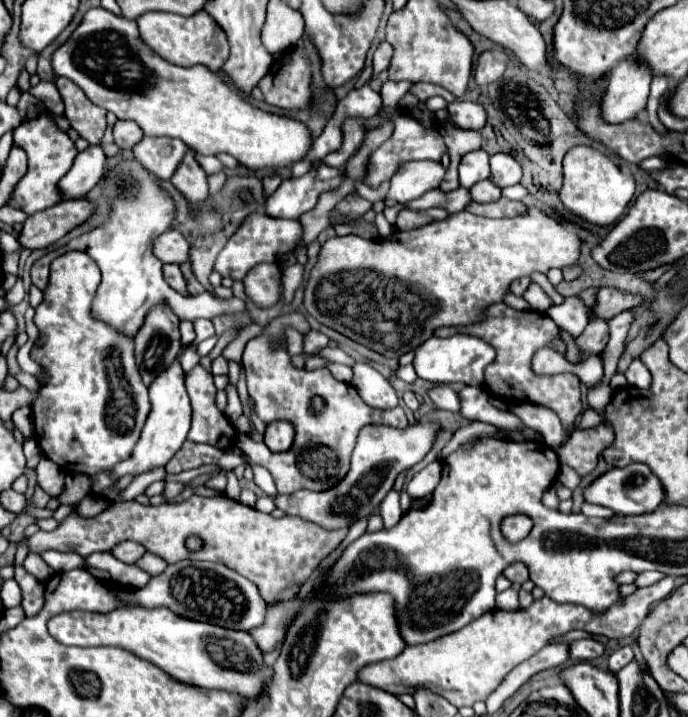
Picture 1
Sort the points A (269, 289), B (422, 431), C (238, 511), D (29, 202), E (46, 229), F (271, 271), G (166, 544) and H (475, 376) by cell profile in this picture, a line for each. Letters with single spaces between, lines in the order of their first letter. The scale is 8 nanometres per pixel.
A F
B
C G
D
E
H

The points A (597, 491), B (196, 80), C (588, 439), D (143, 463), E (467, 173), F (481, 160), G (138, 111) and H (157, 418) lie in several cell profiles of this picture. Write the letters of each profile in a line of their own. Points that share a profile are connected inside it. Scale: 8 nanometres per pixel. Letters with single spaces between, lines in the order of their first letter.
A
B G
C
D H
E F

